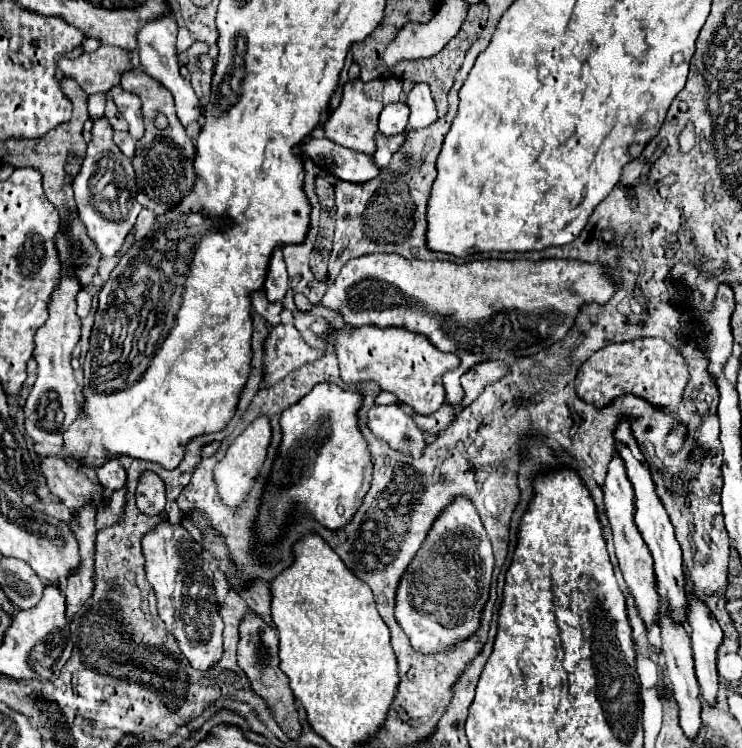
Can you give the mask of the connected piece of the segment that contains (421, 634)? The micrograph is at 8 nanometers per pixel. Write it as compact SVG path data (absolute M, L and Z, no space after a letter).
M454 496L452 502L434 520L420 550L408 564L396 588L394 616L400 628L410 638L414 650L422 654L444 654L478 632L482 622L482 610L490 598L492 568L494 568L494 554L490 538L482 526L476 506L466 496Z

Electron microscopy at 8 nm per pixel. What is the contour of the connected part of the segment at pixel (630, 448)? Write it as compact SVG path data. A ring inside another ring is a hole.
M622 420L622 424L618 424L618 432L614 432L618 438L618 450L620 456L626 464L626 472L628 478L636 490L636 524L638 530L644 538L644 542L648 544L652 556L654 556L654 570L656 570L656 586L658 586L658 594L662 598L662 602L666 602L668 606L668 616L672 622L688 626L688 596L686 596L686 576L682 570L682 552L678 548L678 542L674 540L674 528L666 516L666 510L662 508L660 498L656 496L656 488L654 482L650 478L650 470L648 464L642 456L642 452L636 446L636 440L630 436L630 426L626 424L626 420Z

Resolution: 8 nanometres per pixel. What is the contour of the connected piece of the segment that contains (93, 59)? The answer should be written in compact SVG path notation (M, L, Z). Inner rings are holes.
M100 46L96 52L84 52L76 60L62 58L58 66L64 76L74 78L86 94L108 92L120 84L122 74L134 70L128 52L116 46Z

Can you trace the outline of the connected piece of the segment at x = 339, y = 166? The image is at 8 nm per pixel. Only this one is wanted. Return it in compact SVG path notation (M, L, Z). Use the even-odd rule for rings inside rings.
M312 138L308 144L302 146L302 152L306 152L306 156L310 156L322 170L334 174L344 182L362 184L380 174L380 168L374 164L374 158L370 154L342 148L326 138Z

